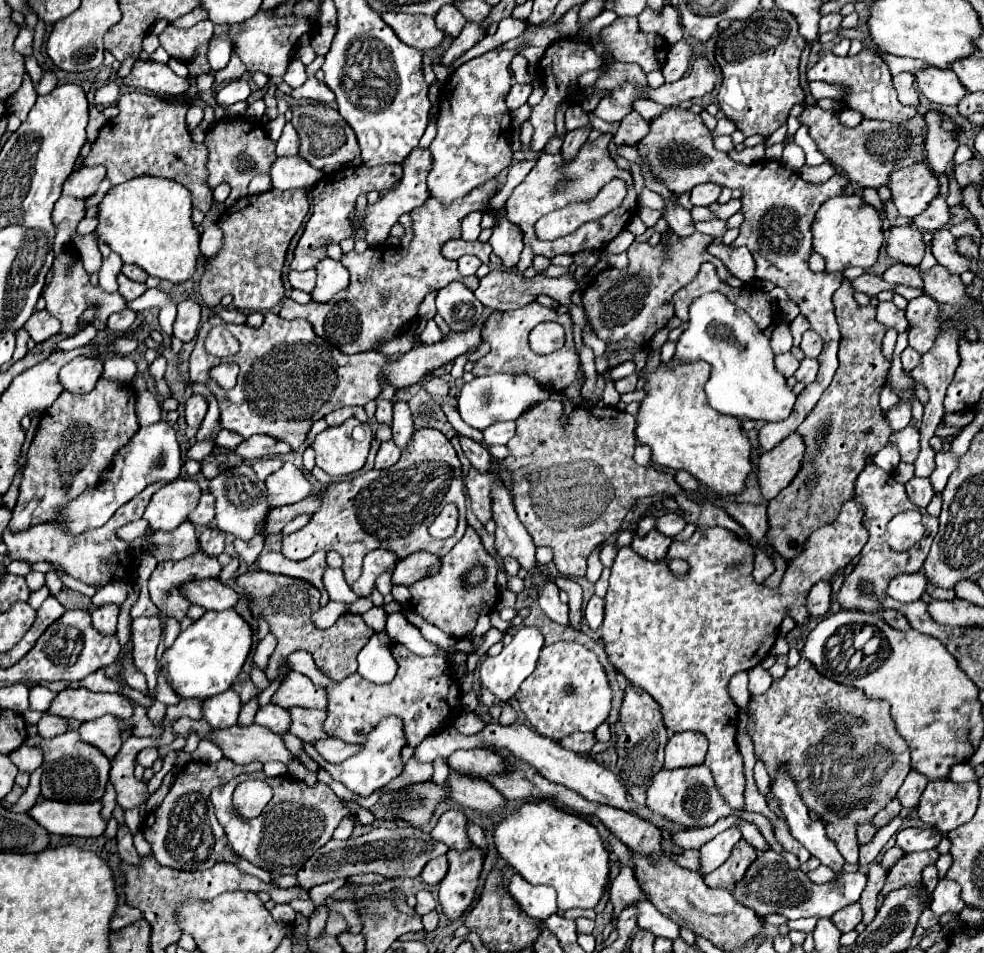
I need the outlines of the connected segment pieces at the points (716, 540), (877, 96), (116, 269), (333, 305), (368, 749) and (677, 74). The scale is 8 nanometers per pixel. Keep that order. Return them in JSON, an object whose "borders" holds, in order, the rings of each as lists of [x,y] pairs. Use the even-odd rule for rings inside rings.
{"borders":[[[[854,499],[846,501],[836,521],[816,529],[806,539],[798,557],[788,561],[782,583],[776,589],[754,581],[754,549],[724,527],[698,527],[690,541],[674,541],[668,549],[666,559],[656,563],[642,559],[630,547],[622,547],[612,565],[610,587],[606,595],[606,615],[602,623],[602,641],[606,655],[632,685],[648,691],[652,697],[656,697],[656,701],[660,701],[660,707],[664,709],[664,723],[668,725],[668,729],[672,729],[674,733],[698,731],[708,737],[710,747],[704,765],[712,771],[718,793],[734,811],[744,811],[746,777],[742,769],[742,755],[736,745],[738,707],[728,695],[728,681],[734,673],[748,671],[760,665],[766,655],[770,655],[770,649],[786,615],[790,615],[798,625],[806,625],[810,621],[806,597],[812,585],[816,581],[832,583],[834,575],[844,569],[866,545],[868,529],[862,525],[862,517],[864,507]],[[670,559],[684,559],[690,565],[690,571],[684,577],[672,575],[666,563]]],[[[870,49],[860,51],[854,57],[836,57],[834,53],[826,53],[814,67],[807,71],[807,80],[826,81],[826,83],[840,83],[850,89],[846,105],[854,111],[860,111],[866,119],[880,119],[880,121],[890,121],[890,123],[902,123],[918,115],[916,107],[906,107],[898,101],[896,89],[892,87],[892,73],[884,59],[876,55]]],[[[110,253],[104,263],[102,263],[102,269],[100,269],[100,287],[104,291],[118,291],[118,283],[116,283],[116,277],[121,272],[121,268],[124,265],[122,260],[116,253]]],[[[492,179],[472,193],[458,197],[450,205],[430,197],[428,203],[414,209],[410,215],[414,219],[414,239],[408,247],[368,247],[364,253],[342,253],[342,265],[350,271],[350,285],[336,293],[326,303],[308,301],[304,305],[294,299],[284,299],[280,305],[282,319],[308,319],[316,335],[326,339],[330,345],[342,353],[362,353],[394,339],[402,329],[410,327],[418,319],[418,307],[432,289],[442,289],[452,281],[464,283],[468,289],[478,287],[476,277],[464,277],[458,273],[456,261],[446,259],[440,249],[450,239],[460,239],[460,223],[472,211],[488,211],[490,199],[498,193],[498,181]],[[388,285],[396,285],[396,303],[382,305],[380,291],[386,291]]],[[[384,717],[370,733],[368,733],[368,739],[364,741],[362,749],[352,755],[350,759],[346,759],[344,763],[340,765],[332,765],[328,763],[321,755],[314,749],[310,743],[303,743],[305,751],[319,764],[320,767],[324,767],[336,781],[344,783],[350,791],[362,795],[362,797],[368,797],[370,793],[374,793],[376,789],[380,789],[384,783],[388,783],[390,779],[398,777],[404,769],[404,763],[402,763],[402,757],[400,757],[400,751],[402,747],[406,745],[406,735],[404,735],[404,723],[400,717]]],[[[678,41],[668,51],[668,61],[662,67],[662,73],[668,81],[678,81],[686,75],[692,59],[692,45],[688,41]]]]}

